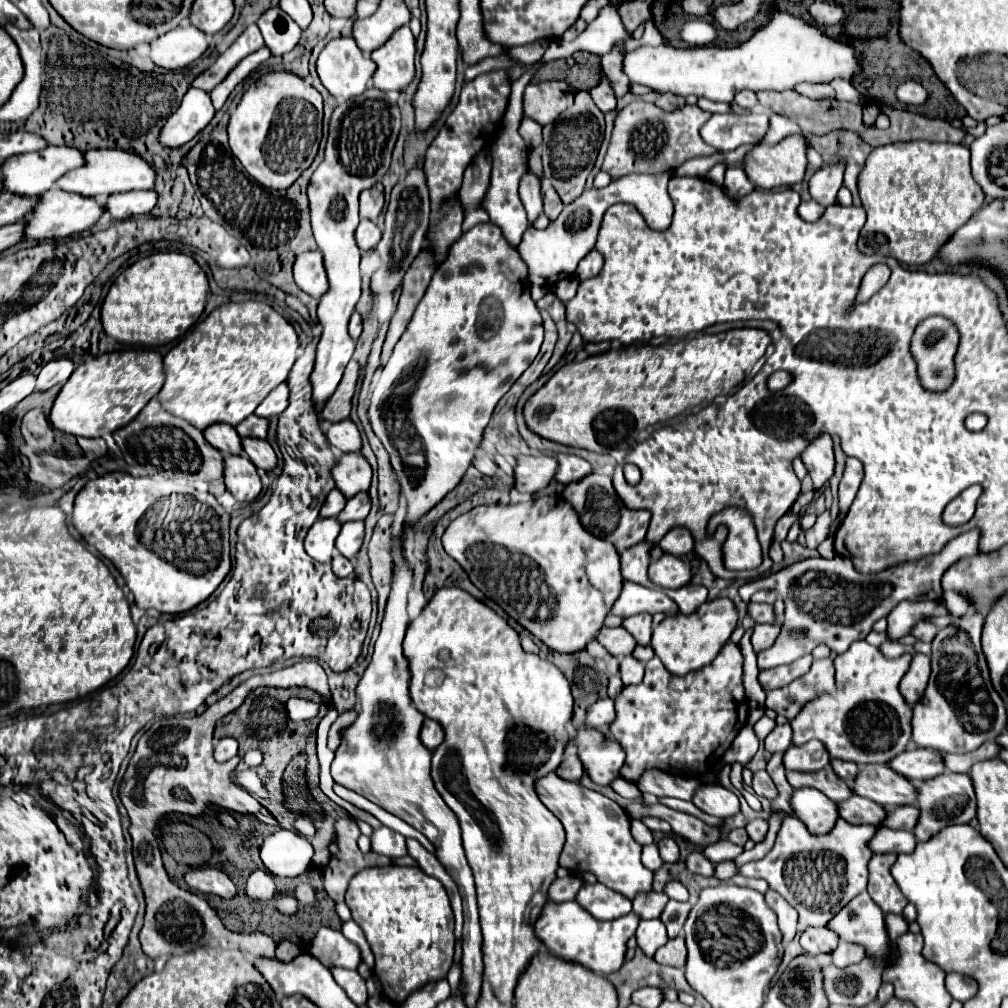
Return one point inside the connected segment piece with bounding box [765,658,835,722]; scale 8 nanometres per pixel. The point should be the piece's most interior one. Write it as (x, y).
(788, 700)

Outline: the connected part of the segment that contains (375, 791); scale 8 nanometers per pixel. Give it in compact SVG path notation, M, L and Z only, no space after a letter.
M393 524L391 536L391 556L393 556L393 588L387 600L385 618L381 622L381 634L375 642L373 658L363 672L357 684L359 698L359 716L357 720L341 730L341 744L335 750L335 758L331 762L331 776L337 784L369 798L377 806L395 814L415 830L419 830L427 840L435 846L439 862L447 868L453 880L459 886L459 894L463 898L463 980L467 990L467 1004L475 1004L481 986L483 962L481 962L481 932L479 932L479 914L475 900L475 882L473 872L467 864L459 820L451 808L441 800L435 784L431 780L431 752L421 744L419 732L425 716L411 704L409 682L411 670L407 658L403 654L403 638L409 626L407 614L407 594L413 582L413 568L407 560L403 546L403 524Z

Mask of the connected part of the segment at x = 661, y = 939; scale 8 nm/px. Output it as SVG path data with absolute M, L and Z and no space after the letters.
M655 918L655 920L641 920L635 936L637 936L639 948L647 956L653 956L657 952L657 948L661 948L669 940L667 934L665 934L665 926L663 926L663 922L659 918Z

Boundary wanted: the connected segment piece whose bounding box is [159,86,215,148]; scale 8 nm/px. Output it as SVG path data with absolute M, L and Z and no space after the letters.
M189 88L183 96L181 106L177 112L167 120L167 124L161 130L161 144L169 148L183 146L185 142L193 140L213 118L215 108L211 104L211 98L207 92L201 92L201 88Z

